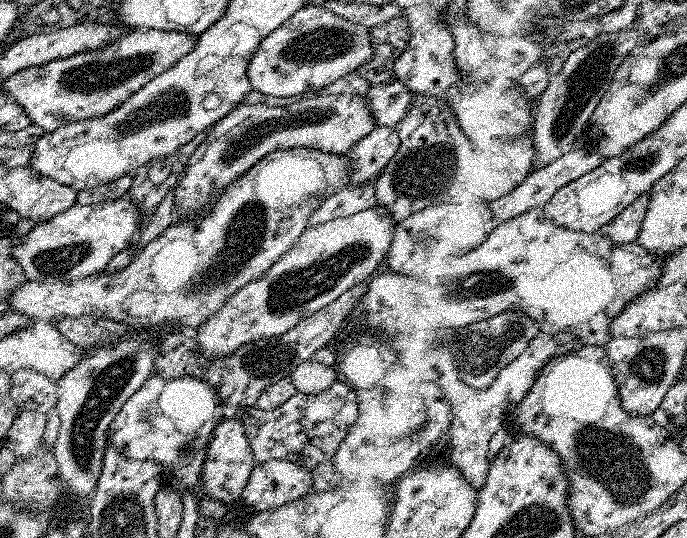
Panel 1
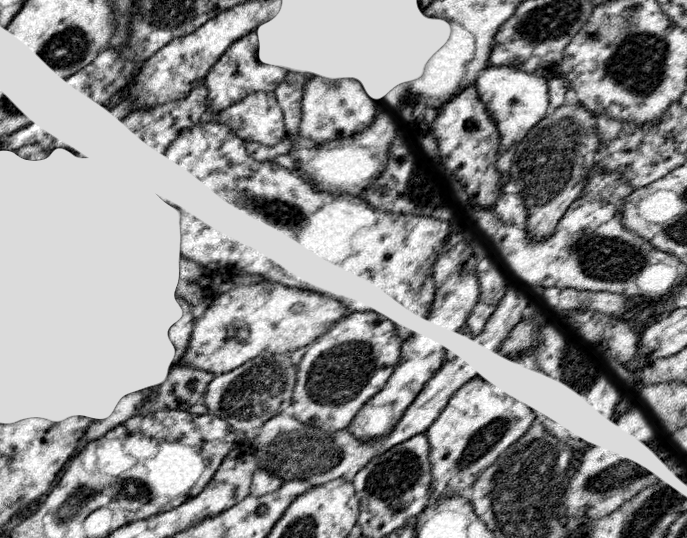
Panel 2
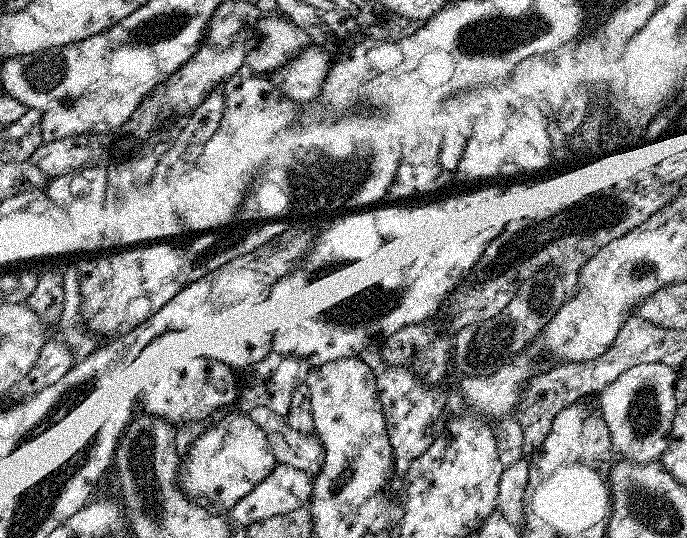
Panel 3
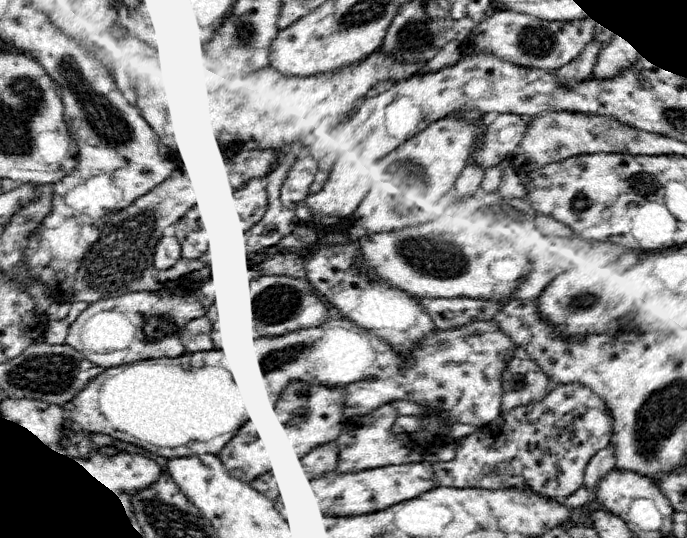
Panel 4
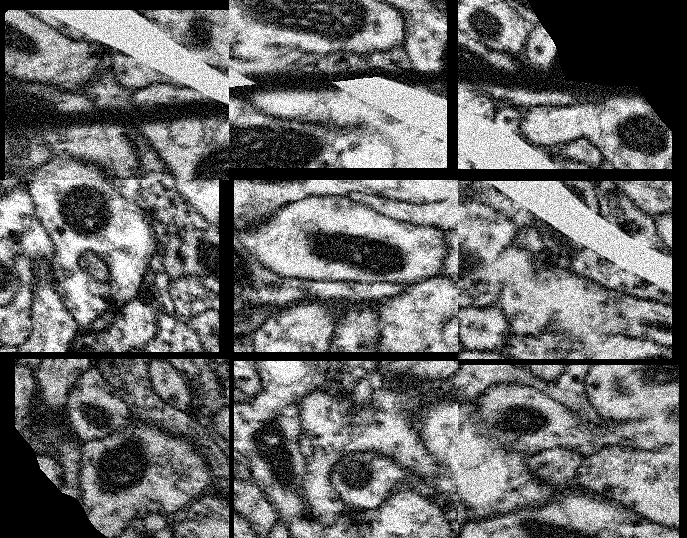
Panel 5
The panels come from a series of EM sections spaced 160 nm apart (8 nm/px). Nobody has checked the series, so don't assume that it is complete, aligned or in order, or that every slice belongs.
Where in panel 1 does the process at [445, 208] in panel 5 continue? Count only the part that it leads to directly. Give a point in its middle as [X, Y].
[348, 201]

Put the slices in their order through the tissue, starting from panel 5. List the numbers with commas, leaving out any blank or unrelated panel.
5, 1, 3, 4, 2

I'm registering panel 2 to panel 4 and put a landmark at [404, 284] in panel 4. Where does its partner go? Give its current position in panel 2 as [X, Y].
[309, 290]

